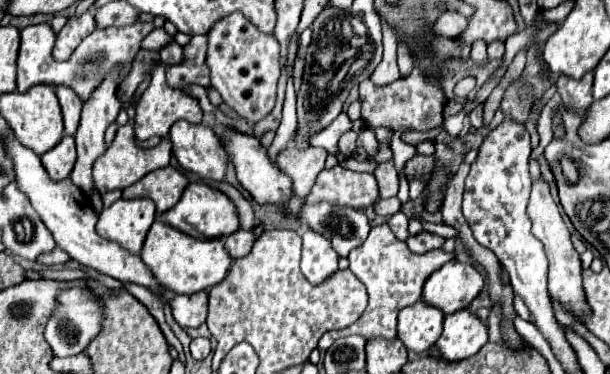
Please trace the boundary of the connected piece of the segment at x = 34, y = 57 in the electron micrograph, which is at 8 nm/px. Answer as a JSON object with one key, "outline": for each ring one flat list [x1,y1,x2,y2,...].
{"outline":[[154,16,152,22,136,22,130,26,120,28,96,28,90,36,86,36,78,50,72,52,72,56,64,62,56,62,52,58,54,48,54,30,50,24,34,24,24,28,22,42,20,42,20,54,18,54,18,92,26,92,28,88,36,84,50,84,50,86,68,86,72,88,82,102,88,102,88,98,94,94,94,90,102,84,102,80,110,74,110,70,120,64,120,78,118,84,130,74,130,66,134,56,140,50,140,42,156,28,162,28,166,24,166,18]]}

